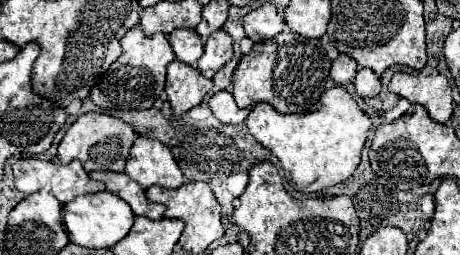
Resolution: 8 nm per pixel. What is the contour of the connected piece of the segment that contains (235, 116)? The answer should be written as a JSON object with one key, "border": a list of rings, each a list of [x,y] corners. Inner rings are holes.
{"border":[[[229,91],[213,93],[211,99],[209,99],[209,107],[211,107],[213,115],[221,123],[241,123],[251,113],[251,109],[239,109],[235,99],[233,99],[233,95]]]}

